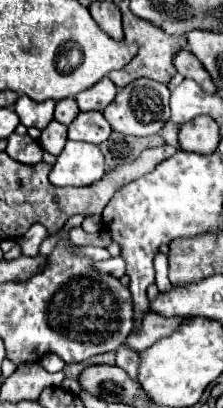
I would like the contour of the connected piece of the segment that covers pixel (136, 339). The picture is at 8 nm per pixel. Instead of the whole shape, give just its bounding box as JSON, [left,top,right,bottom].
[128,312,182,350]

